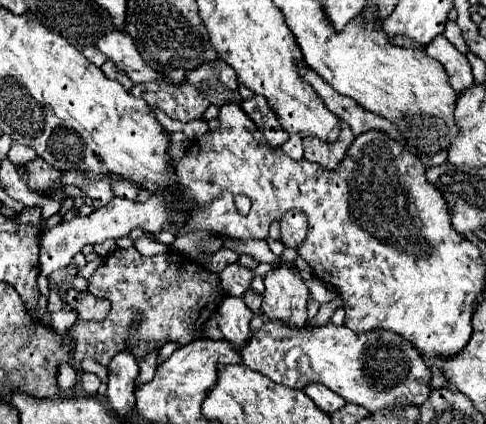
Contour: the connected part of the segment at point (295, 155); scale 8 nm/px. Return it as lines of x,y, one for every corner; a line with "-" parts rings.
291,134
289,140
281,146
281,150
293,158
293,160
303,160
303,148
301,148
301,138
297,134

